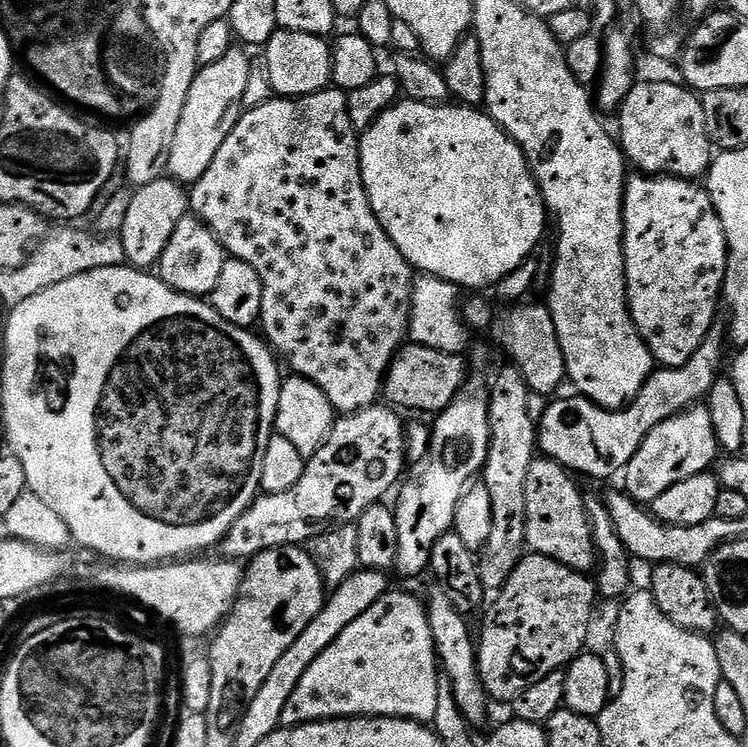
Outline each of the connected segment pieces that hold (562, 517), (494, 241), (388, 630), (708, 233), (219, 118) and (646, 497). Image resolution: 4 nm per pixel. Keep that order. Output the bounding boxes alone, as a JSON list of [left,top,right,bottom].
[[526,458,598,574],[359,98,546,290],[281,590,442,728],[624,174,728,368],[167,46,252,186],[622,406,718,506]]

